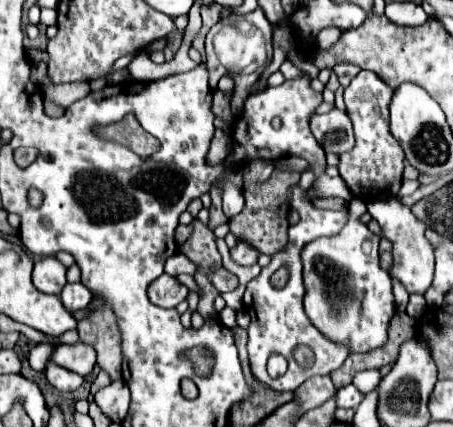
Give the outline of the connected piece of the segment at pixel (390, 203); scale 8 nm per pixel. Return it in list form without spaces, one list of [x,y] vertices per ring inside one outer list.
[[[397,198],[391,200],[375,200],[367,202],[369,214],[379,222],[383,230],[383,238],[393,242],[393,268],[391,276],[399,278],[409,294],[425,294],[433,284],[435,262],[433,262],[433,246],[425,238],[425,222],[419,220],[409,206],[401,204]]]

